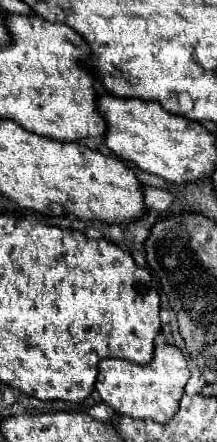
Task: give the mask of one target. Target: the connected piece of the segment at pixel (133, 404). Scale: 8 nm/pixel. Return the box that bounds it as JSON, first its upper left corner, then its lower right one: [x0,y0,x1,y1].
[95,345,191,423]

